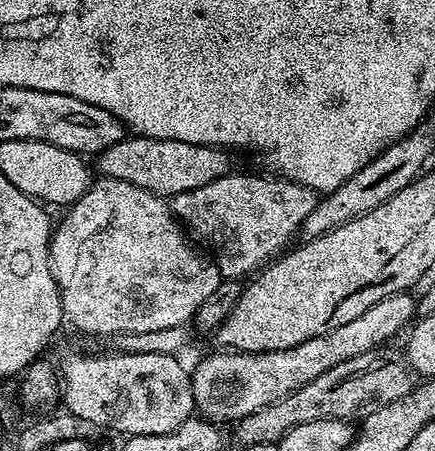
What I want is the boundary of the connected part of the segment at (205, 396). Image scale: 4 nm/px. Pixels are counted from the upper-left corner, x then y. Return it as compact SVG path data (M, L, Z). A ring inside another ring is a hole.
M411 292L390 295L386 299L382 299L382 303L374 303L374 307L362 311L362 315L358 315L358 319L350 319L350 323L342 323L342 327L334 327L334 331L326 331L326 335L321 337L306 339L306 343L298 343L298 347L293 349L270 351L269 353L215 351L216 353L210 354L209 357L202 358L197 363L196 370L193 368L190 373L195 412L201 418L213 423L238 422L246 415L254 415L254 411L306 387L306 383L310 383L312 379L318 379L318 375L322 375L322 371L330 371L330 367L338 367L338 363L346 363L346 359L354 359L358 355L369 353L372 349L387 346L391 342L388 340L395 333L402 332L401 334L403 334L409 322L416 317L417 298L412 296Z

